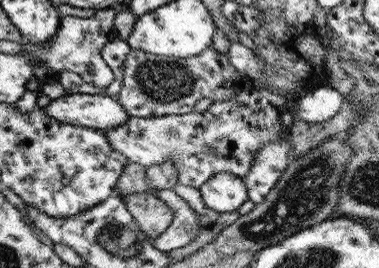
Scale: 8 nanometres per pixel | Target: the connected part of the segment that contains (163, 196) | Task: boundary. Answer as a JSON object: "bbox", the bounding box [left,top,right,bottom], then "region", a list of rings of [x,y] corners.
{"bbox":[152,188,203,252],"region":[[[152,188],[153,194],[157,196],[161,201],[164,201],[171,209],[173,214],[172,222],[167,226],[165,231],[162,231],[153,241],[153,247],[156,247],[159,251],[168,252],[171,249],[179,249],[179,247],[185,247],[187,243],[195,239],[198,230],[198,222],[202,222],[203,219],[199,219],[198,215],[191,209],[185,201],[177,196],[173,189],[158,189]]]}

